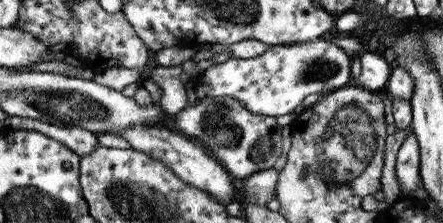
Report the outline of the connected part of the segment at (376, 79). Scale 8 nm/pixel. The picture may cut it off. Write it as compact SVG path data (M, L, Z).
M366 51L359 57L362 70L356 85L374 92L385 89L393 68L390 58Z

